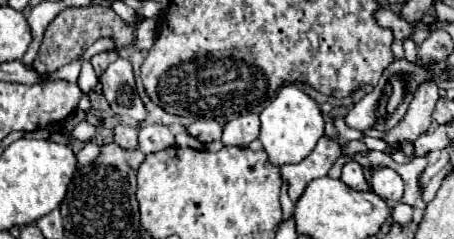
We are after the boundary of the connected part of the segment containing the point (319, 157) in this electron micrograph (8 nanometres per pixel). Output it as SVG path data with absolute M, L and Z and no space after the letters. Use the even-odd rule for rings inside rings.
M339 117L335 121L335 129L341 129L341 137L333 139L333 137L321 137L317 147L313 149L313 153L303 159L297 165L283 165L281 167L281 179L283 183L287 183L289 187L289 197L293 201L297 201L305 189L305 185L309 181L313 181L315 177L325 177L327 171L331 169L331 165L335 163L335 159L343 153L345 145L351 141L353 135L361 135L355 129L349 129L343 123L343 117Z

